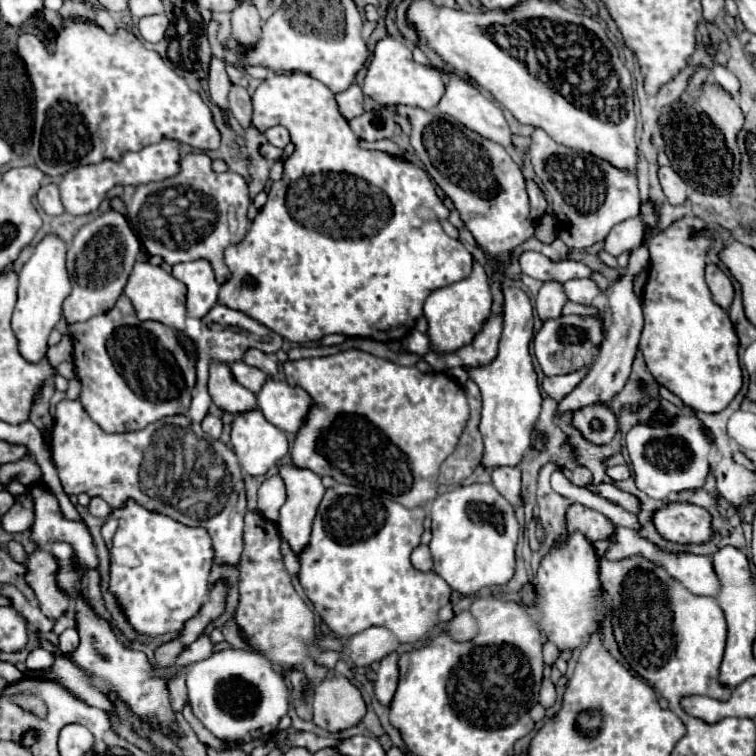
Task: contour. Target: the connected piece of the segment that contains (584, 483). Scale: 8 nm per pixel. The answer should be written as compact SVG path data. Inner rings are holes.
M578 467L578 469L574 469L574 471L564 469L564 475L566 475L566 479L568 479L572 485L578 485L578 487L588 487L588 485L592 485L592 473L590 473L586 467Z

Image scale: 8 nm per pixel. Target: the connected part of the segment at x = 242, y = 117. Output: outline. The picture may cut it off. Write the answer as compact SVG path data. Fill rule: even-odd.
M232 87L230 89L230 111L232 115L238 119L238 123L244 127L244 129L250 129L252 127L252 101L250 101L250 95L244 87Z

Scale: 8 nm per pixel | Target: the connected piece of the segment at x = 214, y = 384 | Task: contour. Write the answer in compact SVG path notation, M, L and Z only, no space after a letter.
M214 361L210 365L208 391L210 391L212 401L220 409L230 411L230 413L250 411L252 407L256 407L256 395L234 379L228 363Z

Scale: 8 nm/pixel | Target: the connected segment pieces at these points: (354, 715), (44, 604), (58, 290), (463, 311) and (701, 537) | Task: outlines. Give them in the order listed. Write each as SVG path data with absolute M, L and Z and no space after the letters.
M328 677L314 687L314 723L330 733L350 729L366 715L360 691L344 677Z
M36 549L28 557L26 583L36 593L40 609L48 619L56 621L68 611L68 595L56 587L56 559L48 551Z
M44 237L28 263L20 271L18 303L12 315L12 331L18 339L18 351L28 363L40 363L48 351L48 335L62 317L62 303L70 295L70 279L66 273L66 243L58 237Z
M476 261L472 275L464 281L452 283L448 287L436 289L424 303L424 317L428 321L428 339L430 349L438 355L454 353L460 347L472 343L472 339L482 331L484 323L492 315L492 291L488 285L488 277L482 269L482 265Z
M672 501L656 509L654 527L662 539L672 543L706 543L714 537L712 515L690 501Z

